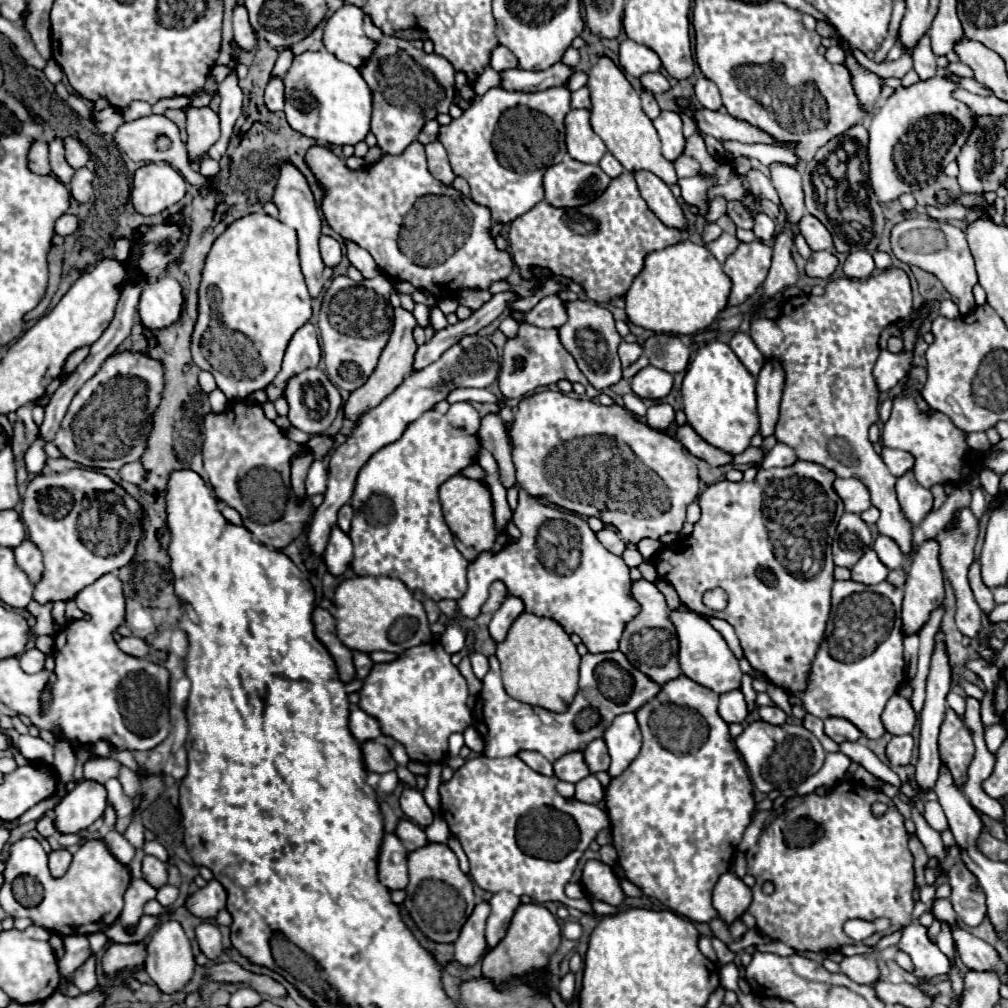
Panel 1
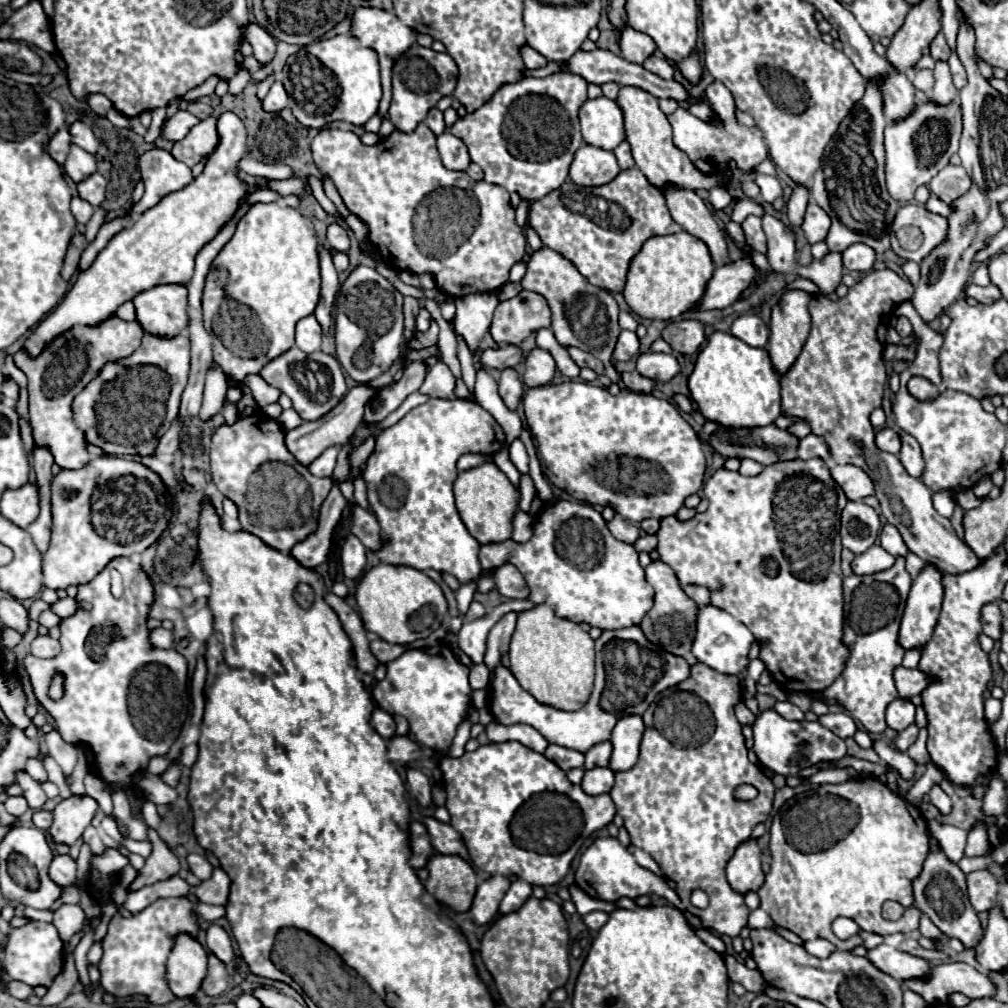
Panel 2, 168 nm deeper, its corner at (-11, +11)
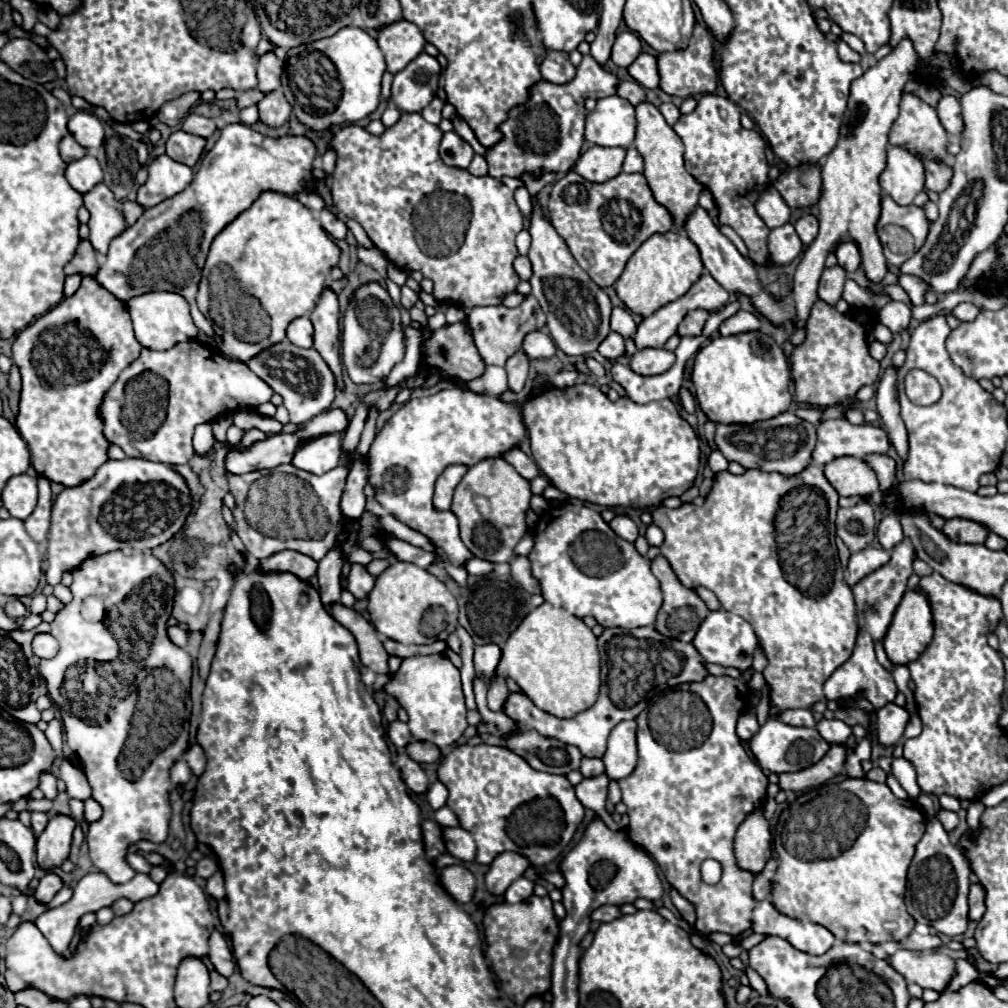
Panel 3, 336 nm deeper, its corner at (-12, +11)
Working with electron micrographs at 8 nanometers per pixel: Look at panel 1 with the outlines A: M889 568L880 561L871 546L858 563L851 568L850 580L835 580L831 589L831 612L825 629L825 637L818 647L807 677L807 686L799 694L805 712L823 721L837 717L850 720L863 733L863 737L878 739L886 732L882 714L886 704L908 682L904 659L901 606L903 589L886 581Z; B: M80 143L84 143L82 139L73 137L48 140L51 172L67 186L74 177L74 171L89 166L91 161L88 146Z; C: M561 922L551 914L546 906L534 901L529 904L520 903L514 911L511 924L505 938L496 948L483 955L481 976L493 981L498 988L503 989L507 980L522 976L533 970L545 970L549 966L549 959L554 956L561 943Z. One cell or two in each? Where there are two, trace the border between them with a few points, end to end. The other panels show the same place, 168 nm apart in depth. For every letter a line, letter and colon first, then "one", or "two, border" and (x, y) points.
A: two, border (850, 579), (867, 584), (885, 581)
B: two, border (63, 138), (64, 158), (75, 170)
C: one

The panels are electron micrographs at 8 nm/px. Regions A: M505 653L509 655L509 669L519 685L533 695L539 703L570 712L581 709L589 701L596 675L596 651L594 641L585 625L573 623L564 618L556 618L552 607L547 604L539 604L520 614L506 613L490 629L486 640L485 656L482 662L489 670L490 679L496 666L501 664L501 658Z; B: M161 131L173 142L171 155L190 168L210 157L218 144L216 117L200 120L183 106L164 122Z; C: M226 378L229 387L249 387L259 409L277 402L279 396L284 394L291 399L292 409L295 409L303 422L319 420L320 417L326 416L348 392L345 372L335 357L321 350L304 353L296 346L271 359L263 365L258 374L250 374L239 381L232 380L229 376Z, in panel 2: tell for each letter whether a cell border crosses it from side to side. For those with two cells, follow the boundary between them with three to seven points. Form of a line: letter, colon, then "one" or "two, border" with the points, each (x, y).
A: two, border (519, 614), (510, 636), (508, 652)
B: two, border (200, 120), (184, 137), (173, 142)
C: two, border (257, 374), (267, 383), (276, 387), (281, 394)

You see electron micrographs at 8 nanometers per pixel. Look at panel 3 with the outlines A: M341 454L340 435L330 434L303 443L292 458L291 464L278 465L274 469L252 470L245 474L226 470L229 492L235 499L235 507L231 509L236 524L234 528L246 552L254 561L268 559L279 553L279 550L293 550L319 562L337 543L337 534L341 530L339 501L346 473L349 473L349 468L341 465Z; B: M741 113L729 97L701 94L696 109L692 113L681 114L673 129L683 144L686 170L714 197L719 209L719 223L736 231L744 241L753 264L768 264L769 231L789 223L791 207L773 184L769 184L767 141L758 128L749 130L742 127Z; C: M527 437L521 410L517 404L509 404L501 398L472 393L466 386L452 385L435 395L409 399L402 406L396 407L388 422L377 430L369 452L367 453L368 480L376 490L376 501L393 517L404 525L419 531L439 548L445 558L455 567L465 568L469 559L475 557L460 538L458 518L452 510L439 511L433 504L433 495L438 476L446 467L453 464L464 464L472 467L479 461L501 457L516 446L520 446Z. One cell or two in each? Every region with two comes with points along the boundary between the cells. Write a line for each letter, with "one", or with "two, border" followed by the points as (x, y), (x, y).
A: two, border (290, 464), (294, 464), (317, 475), (340, 464)
B: two, border (769, 184), (757, 197), (754, 204), (757, 214), (769, 229)
C: one

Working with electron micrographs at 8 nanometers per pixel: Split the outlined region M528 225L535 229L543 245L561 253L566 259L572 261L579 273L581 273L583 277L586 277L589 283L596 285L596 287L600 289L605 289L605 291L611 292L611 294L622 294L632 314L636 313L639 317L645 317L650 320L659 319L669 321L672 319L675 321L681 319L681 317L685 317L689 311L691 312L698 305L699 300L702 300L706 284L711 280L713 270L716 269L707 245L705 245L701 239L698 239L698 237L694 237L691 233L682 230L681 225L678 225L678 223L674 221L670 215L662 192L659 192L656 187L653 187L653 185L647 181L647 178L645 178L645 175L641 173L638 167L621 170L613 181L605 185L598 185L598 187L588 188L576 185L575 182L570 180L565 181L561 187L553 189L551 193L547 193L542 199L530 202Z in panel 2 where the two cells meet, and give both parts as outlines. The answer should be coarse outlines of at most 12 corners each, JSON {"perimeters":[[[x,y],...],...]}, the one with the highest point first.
{"perimeters":[[[638,167],[530,202],[543,245],[607,292],[682,230]],[[681,230],[651,237],[630,261],[632,314],[675,321],[715,269]]]}

